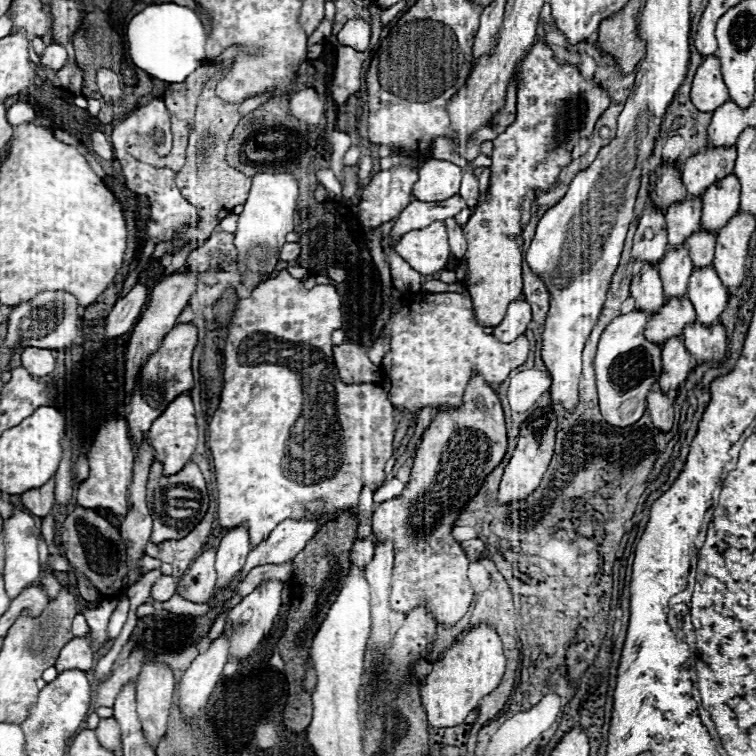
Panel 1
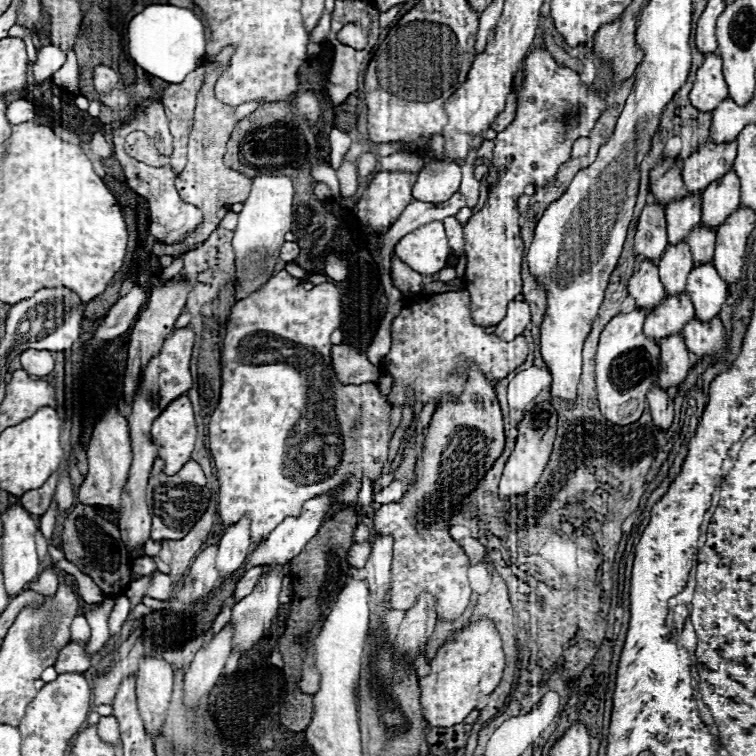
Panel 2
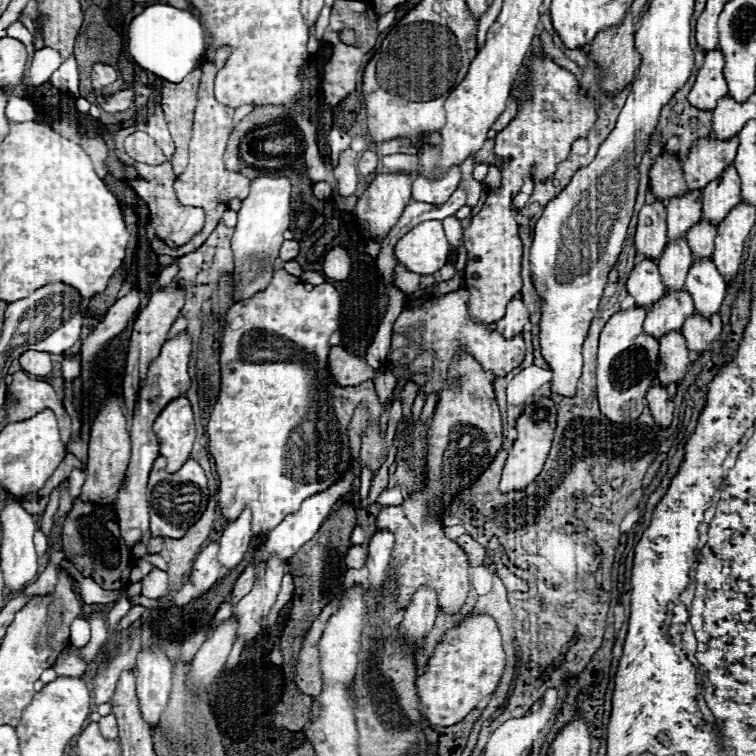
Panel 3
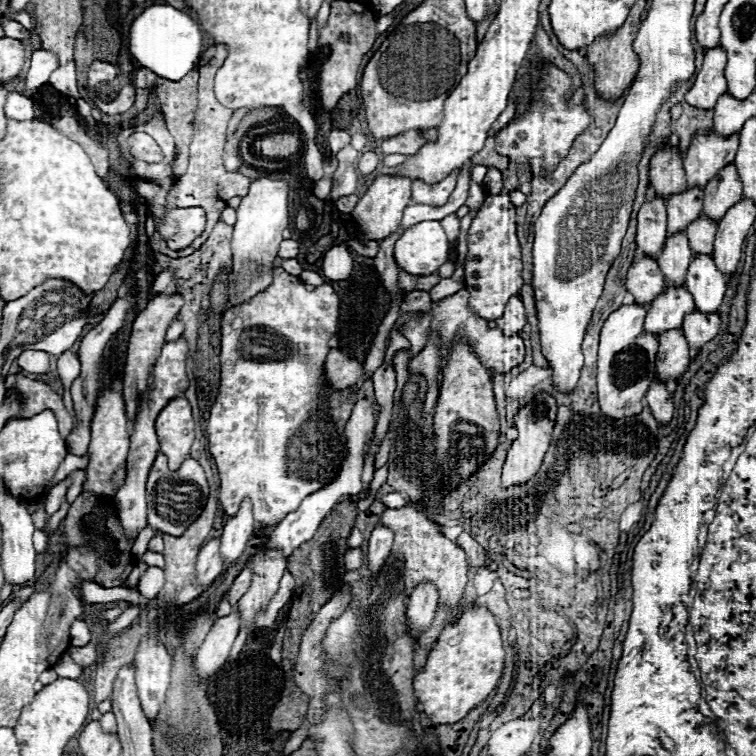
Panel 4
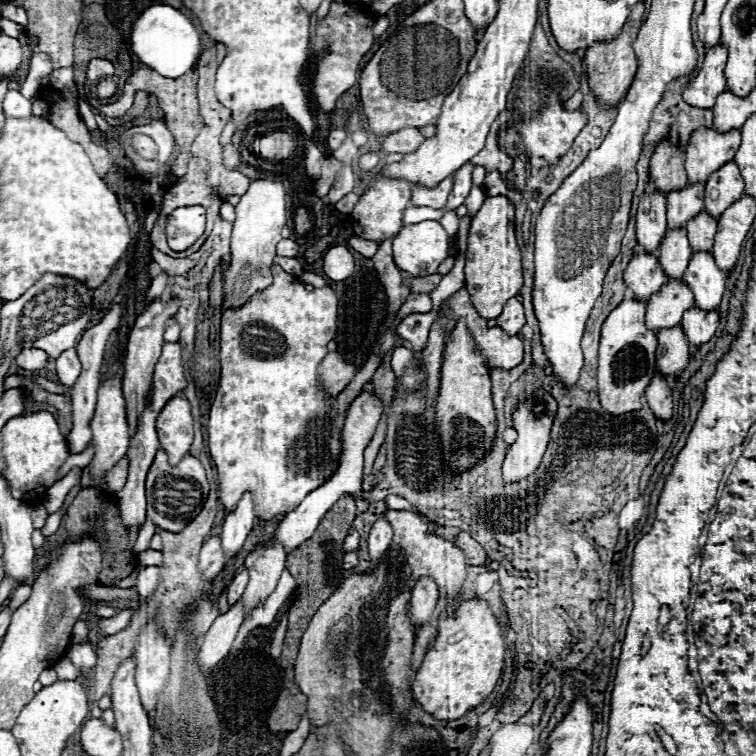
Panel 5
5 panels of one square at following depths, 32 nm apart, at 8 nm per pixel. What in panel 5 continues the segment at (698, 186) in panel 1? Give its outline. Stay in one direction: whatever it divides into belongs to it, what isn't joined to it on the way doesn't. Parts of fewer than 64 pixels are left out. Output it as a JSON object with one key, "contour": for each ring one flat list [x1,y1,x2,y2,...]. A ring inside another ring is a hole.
{"contour":[[696,128,686,146,688,182,706,182,708,176,730,162,740,146,740,130,718,132,716,128]]}

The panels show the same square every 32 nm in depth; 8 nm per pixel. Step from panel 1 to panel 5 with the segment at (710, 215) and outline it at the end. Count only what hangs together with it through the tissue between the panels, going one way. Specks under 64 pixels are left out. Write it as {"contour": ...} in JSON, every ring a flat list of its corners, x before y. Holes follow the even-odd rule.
{"contour":[[730,160,728,164,724,164,724,168,718,168,708,178,704,210,718,218,742,194,744,194,744,180,740,180,740,170,736,168,736,162]]}

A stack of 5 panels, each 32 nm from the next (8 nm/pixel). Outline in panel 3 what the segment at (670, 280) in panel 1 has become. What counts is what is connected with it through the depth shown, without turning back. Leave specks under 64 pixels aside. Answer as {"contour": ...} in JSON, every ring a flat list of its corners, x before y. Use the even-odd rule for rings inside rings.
{"contour":[[680,236,680,240,672,240,666,244,662,256,658,258,658,268,668,290,684,288,690,264,692,264,692,252,684,236]]}

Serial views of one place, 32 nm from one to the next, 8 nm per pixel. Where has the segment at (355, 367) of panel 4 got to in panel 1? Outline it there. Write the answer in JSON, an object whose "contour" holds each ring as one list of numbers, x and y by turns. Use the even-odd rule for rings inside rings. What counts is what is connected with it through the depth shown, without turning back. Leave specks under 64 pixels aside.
{"contour":[[344,342,340,346,334,346,332,352,342,382,362,384,362,382,378,382,382,378,382,370,370,362,368,350,362,344]]}

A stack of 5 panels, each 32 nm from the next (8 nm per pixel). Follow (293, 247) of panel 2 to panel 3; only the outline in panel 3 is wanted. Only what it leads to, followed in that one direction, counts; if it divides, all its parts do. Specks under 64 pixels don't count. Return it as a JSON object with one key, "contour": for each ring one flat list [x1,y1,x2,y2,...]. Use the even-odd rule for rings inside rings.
{"contour":[[284,240,284,244,280,246,280,258,286,260,294,260,298,256,298,242,296,240]]}

